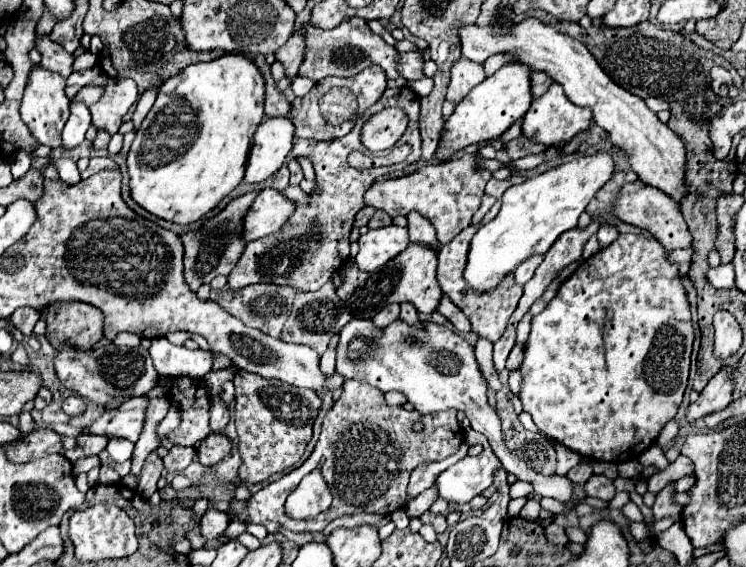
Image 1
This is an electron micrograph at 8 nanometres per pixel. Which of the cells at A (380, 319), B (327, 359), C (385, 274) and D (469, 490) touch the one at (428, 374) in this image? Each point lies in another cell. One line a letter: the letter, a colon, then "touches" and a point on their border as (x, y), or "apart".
A: touches (385, 326)
B: touches (336, 359)
C: touches (363, 318)
D: touches (489, 444)

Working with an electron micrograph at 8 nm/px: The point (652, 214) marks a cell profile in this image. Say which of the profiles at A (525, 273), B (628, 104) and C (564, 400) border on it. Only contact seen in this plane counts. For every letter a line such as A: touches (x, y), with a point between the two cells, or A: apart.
A: apart
B: touches (659, 191)
C: touches (660, 245)

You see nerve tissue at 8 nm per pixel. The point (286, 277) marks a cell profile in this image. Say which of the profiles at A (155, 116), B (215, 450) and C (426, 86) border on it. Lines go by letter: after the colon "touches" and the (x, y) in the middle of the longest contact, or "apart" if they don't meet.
A: touches (292, 147)
B: apart
C: touches (412, 91)

